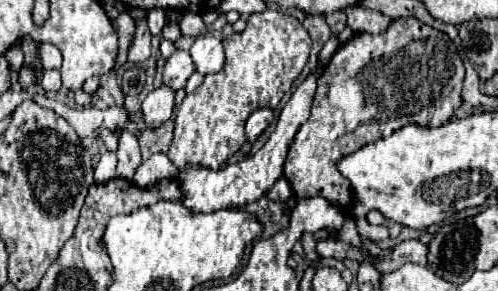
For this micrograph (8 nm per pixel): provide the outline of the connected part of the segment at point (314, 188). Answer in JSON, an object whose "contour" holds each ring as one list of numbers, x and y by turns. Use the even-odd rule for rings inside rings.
{"contour":[[399,18,381,34,355,34,351,40,343,42,329,64,325,66,321,78,317,80,317,94,311,108,311,118,307,126,301,126,295,134,293,144,285,160,285,178,291,184,297,198,323,196,343,210,351,204,349,182,339,176,335,162,369,142,381,140,393,134,397,128,407,124,421,126,443,126,461,106,461,88,463,88,465,66,463,60,451,42,451,38,417,18]]}

